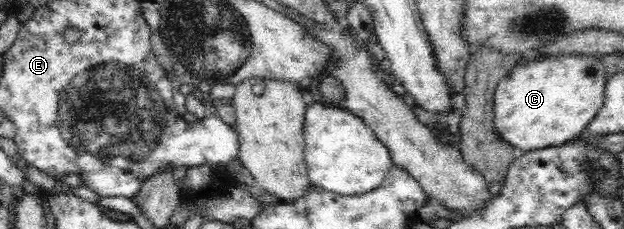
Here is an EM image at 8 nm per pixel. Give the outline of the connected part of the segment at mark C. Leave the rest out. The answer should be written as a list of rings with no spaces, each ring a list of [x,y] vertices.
[[[598,56],[537,57],[524,65],[516,64],[495,88],[492,127],[519,154],[560,146],[583,132],[603,107],[607,79]]]

